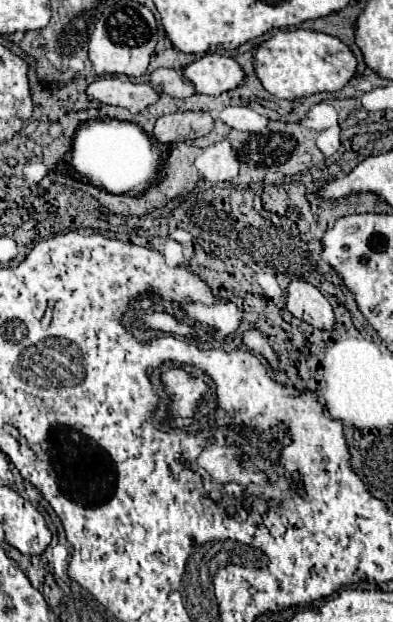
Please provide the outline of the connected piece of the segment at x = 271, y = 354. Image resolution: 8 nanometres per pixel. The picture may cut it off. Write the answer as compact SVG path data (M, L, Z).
M255 327L255 329L245 331L245 333L243 333L243 345L245 345L249 351L261 353L261 355L269 361L269 365L271 365L271 369L273 369L275 373L281 371L281 369L279 369L279 355L273 351L271 343L269 343L267 337L261 333L261 329Z

